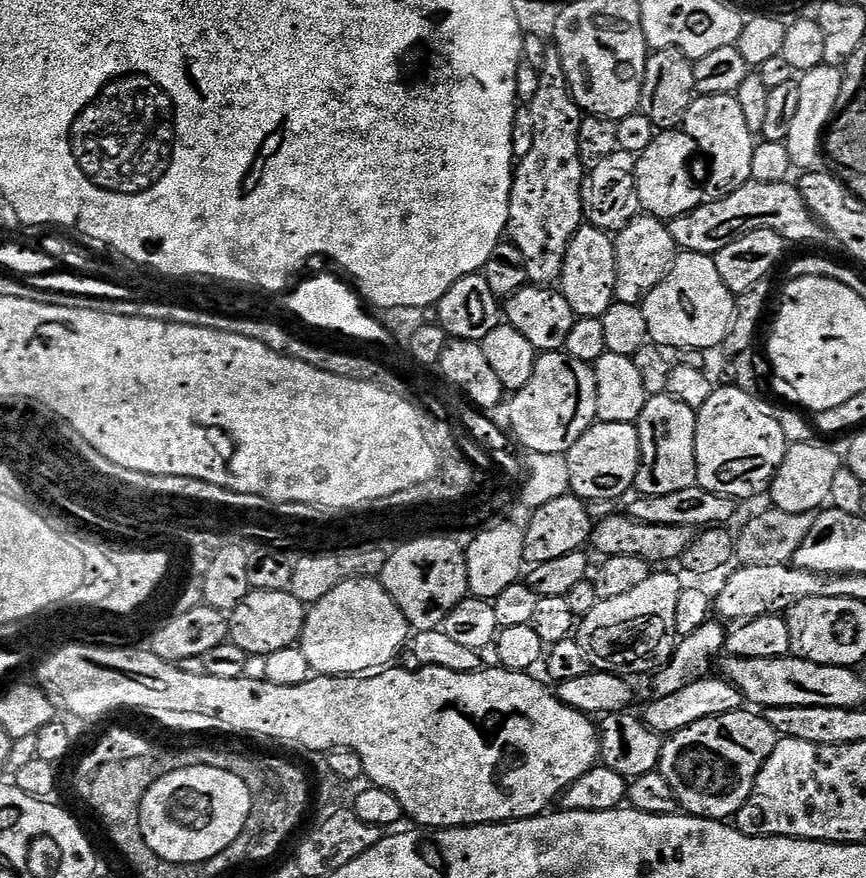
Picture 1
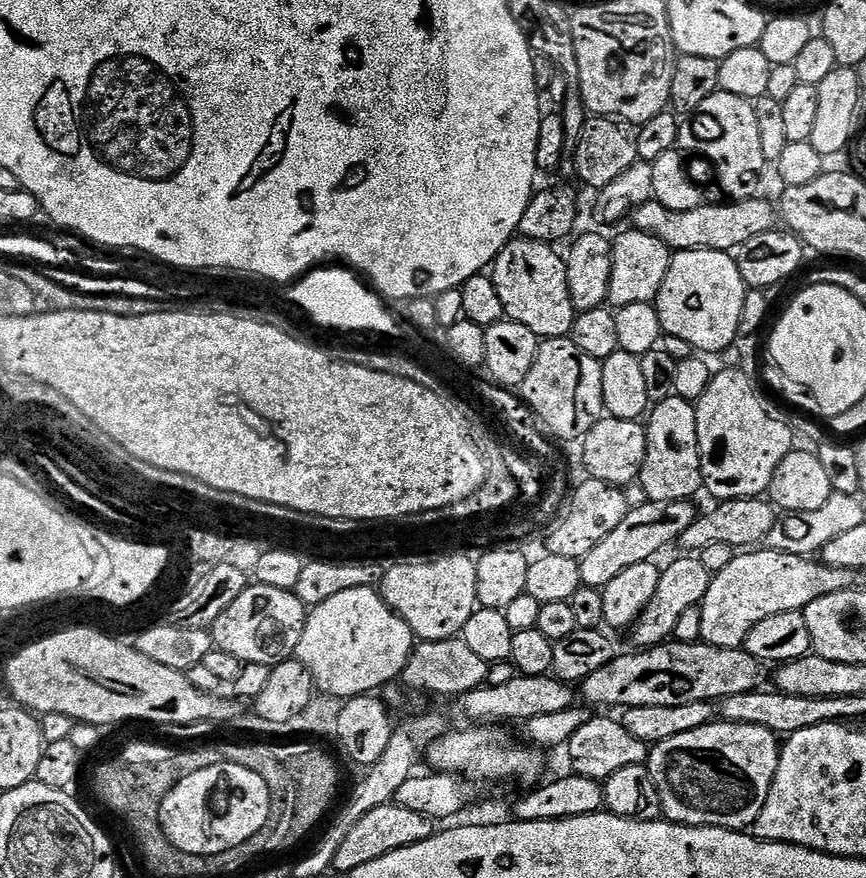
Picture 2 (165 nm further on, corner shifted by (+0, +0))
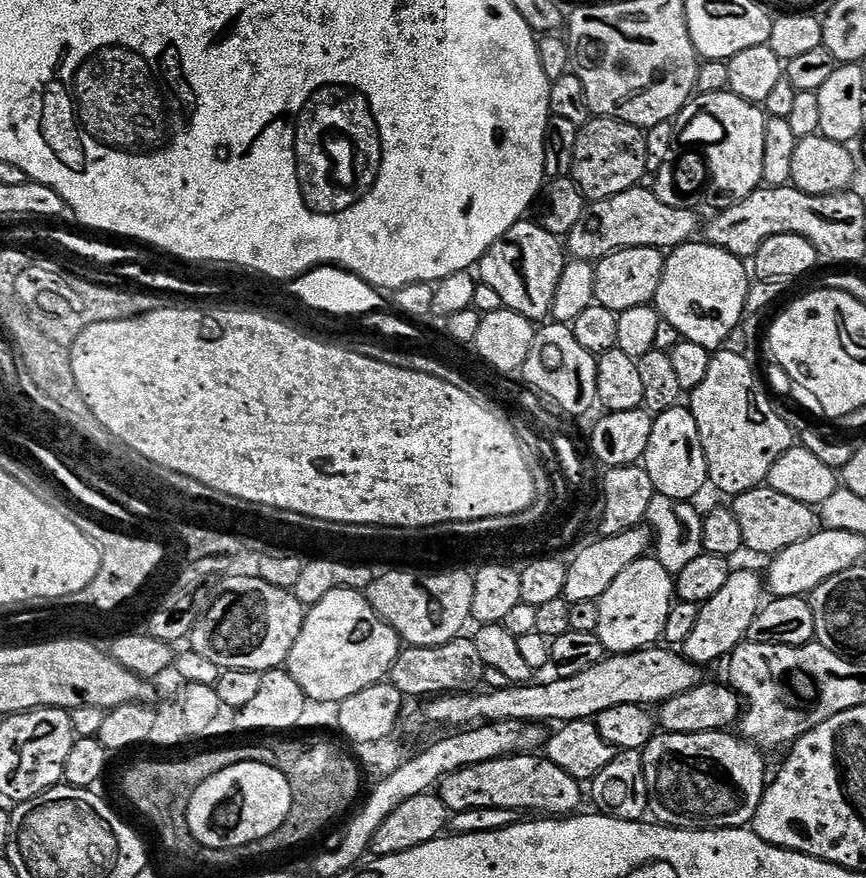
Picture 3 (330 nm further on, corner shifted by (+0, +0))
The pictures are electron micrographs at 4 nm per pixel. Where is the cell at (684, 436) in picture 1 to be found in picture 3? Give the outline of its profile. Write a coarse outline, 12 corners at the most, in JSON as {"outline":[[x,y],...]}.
{"outline":[[691,411],[653,419],[642,467],[653,489],[695,501],[708,467]]}

